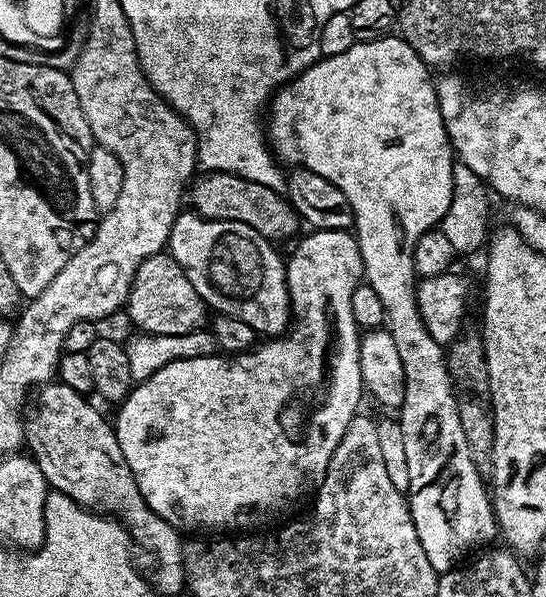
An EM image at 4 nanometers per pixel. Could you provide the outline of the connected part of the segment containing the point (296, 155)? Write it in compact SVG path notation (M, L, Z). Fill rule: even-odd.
M391 33L367 43L355 41L352 49L319 58L285 87L279 87L268 104L268 122L264 131L271 152L283 164L290 163L291 168L303 167L312 173L320 173L320 177L340 188L344 197L348 197L348 205L352 205L353 230L361 244L362 258L368 264L369 274L370 271L374 274L369 284L376 289L384 305L388 330L392 341L396 341L404 365L404 401L397 421L404 433L404 449L408 456L410 516L432 569L441 573L459 566L471 554L469 551L473 547L482 549L493 544L490 542L494 535L496 539L499 529L487 484L486 487L482 484L485 483L484 477L472 461L460 425L459 400L454 399L456 387L446 367L446 351L443 344L432 341L432 333L428 333L418 312L414 274L416 241L424 233L435 230L448 213L452 199L452 169L456 162L440 113L436 83L433 78L430 80L430 75L431 68L397 34ZM366 139L374 139L370 155L366 155Z

